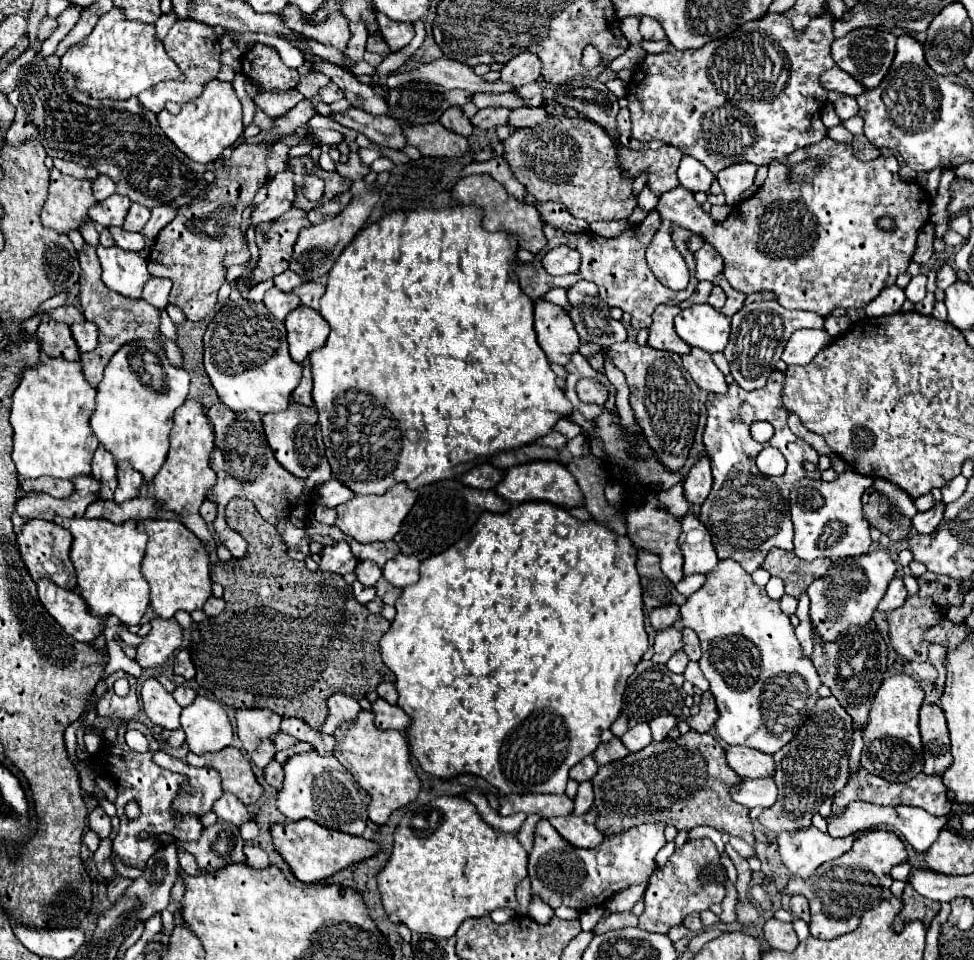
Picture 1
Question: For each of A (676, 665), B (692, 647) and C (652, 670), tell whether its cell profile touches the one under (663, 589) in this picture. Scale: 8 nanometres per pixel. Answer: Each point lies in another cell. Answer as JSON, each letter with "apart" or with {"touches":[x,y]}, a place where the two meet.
{"A":"apart","B":"apart","C":"apart"}

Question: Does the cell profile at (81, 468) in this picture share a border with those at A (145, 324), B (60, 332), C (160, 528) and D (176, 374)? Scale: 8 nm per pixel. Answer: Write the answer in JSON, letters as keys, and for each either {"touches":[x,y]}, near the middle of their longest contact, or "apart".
{"A":{"touches":[84,377]},"B":{"touches":[60,357]},"C":"apart","D":{"touches":[91,416]}}

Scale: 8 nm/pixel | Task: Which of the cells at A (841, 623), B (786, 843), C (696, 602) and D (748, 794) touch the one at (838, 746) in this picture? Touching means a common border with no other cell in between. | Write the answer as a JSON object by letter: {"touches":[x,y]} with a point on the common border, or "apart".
{"A":"apart","B":{"touches":[795,829]},"C":{"touches":[799,728]},"D":{"touches":[776,795]}}

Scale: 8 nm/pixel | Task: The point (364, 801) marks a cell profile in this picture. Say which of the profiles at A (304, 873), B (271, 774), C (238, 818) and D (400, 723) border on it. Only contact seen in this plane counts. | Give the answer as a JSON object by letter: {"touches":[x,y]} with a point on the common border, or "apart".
{"A":{"touches":[327,827]},"B":{"touches":[283,778]},"C":"apart","D":"apart"}

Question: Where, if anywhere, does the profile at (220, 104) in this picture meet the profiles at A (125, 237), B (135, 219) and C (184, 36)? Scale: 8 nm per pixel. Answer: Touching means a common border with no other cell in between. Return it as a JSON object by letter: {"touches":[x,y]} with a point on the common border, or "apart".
{"A":"apart","B":"apart","C":{"touches":[199,94]}}

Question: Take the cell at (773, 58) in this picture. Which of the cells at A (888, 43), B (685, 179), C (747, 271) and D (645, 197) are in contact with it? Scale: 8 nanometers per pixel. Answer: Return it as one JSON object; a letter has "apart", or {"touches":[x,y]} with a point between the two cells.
{"A":{"touches":[831,53]},"B":{"touches":[701,163]},"C":{"touches":[795,150]},"D":"apart"}

